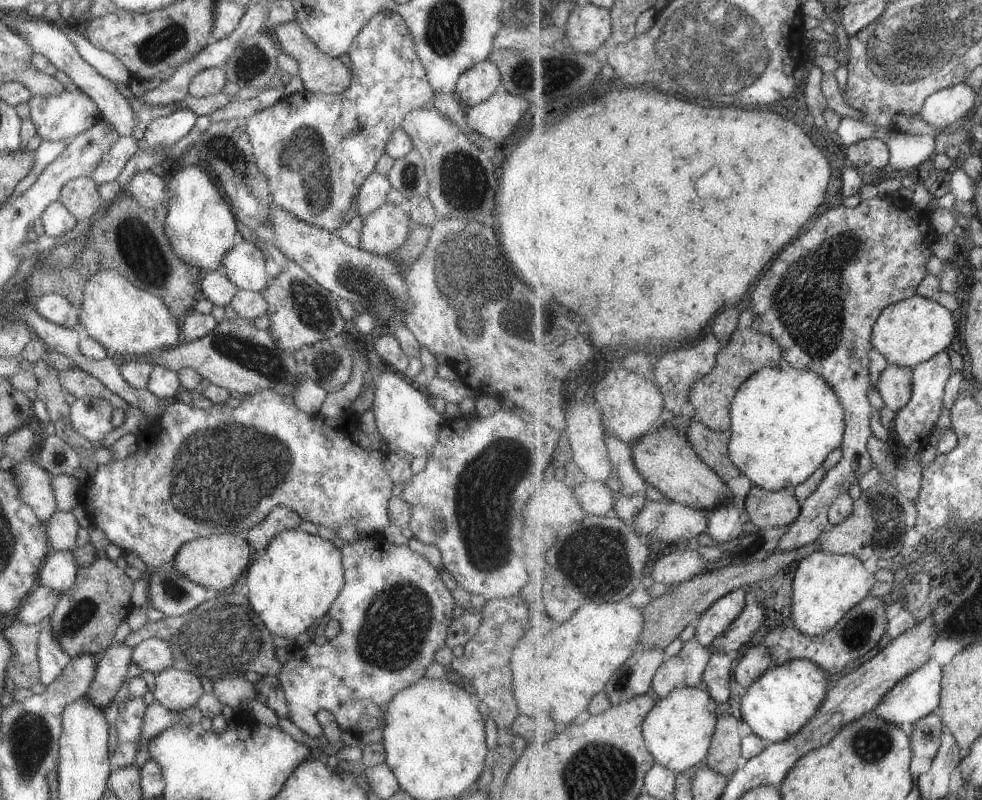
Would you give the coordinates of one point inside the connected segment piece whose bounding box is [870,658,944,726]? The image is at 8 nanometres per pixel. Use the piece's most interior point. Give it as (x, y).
(919, 695)

